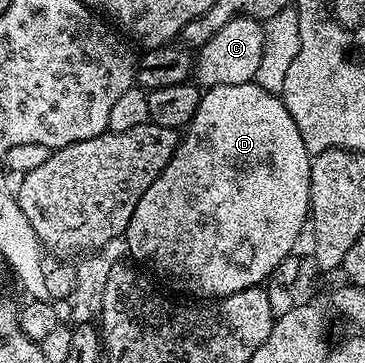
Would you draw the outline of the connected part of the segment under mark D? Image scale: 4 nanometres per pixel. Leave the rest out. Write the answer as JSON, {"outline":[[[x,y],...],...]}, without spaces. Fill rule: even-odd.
{"outline":[[[255,80],[246,83],[245,86],[213,86],[210,92],[201,97],[200,106],[189,120],[186,133],[181,137],[180,144],[176,147],[176,154],[170,160],[170,164],[166,164],[166,168],[160,173],[158,180],[154,180],[154,184],[150,184],[150,188],[146,188],[142,200],[138,200],[138,208],[134,208],[134,216],[130,216],[126,235],[129,252],[137,258],[135,261],[141,267],[149,266],[149,268],[144,267],[149,271],[161,270],[165,280],[174,289],[181,290],[184,293],[181,295],[191,296],[196,300],[225,298],[234,292],[242,292],[251,286],[267,283],[275,275],[278,264],[282,264],[282,260],[286,260],[286,256],[297,249],[296,241],[299,240],[303,230],[305,233],[306,223],[310,218],[312,158],[302,140],[302,132],[298,132],[298,124],[294,124],[294,116],[290,116],[283,97],[266,92],[266,88],[259,86]]]}

